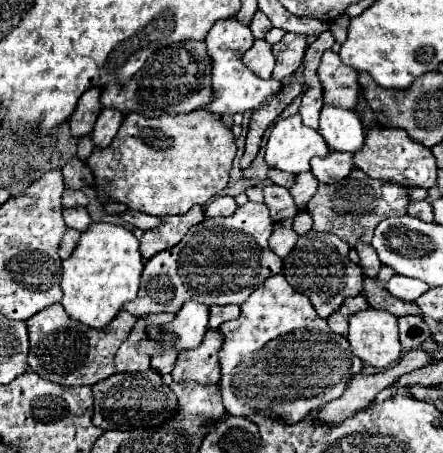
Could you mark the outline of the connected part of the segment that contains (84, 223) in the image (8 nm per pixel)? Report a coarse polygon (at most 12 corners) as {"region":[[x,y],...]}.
{"region":[[86,208],[64,210],[64,220],[70,228],[86,232],[92,218]]}

